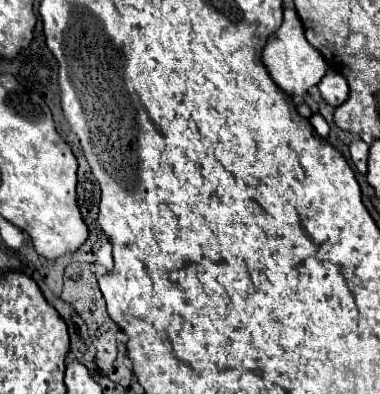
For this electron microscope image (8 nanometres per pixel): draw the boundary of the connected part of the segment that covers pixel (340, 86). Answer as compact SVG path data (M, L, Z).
M327 70L327 74L321 78L321 82L317 84L319 92L321 92L321 98L331 104L331 106L339 106L347 100L349 96L349 86L347 86L347 80L335 72L335 70Z

